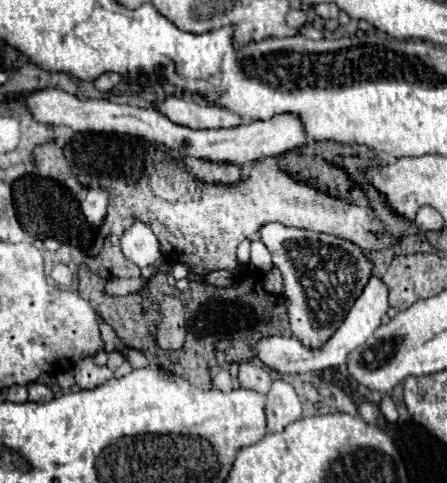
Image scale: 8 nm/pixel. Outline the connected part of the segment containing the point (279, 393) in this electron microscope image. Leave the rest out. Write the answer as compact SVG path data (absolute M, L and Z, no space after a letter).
M276 379L268 393L268 405L266 405L268 431L280 433L300 417L302 417L302 403L294 387L288 381Z

